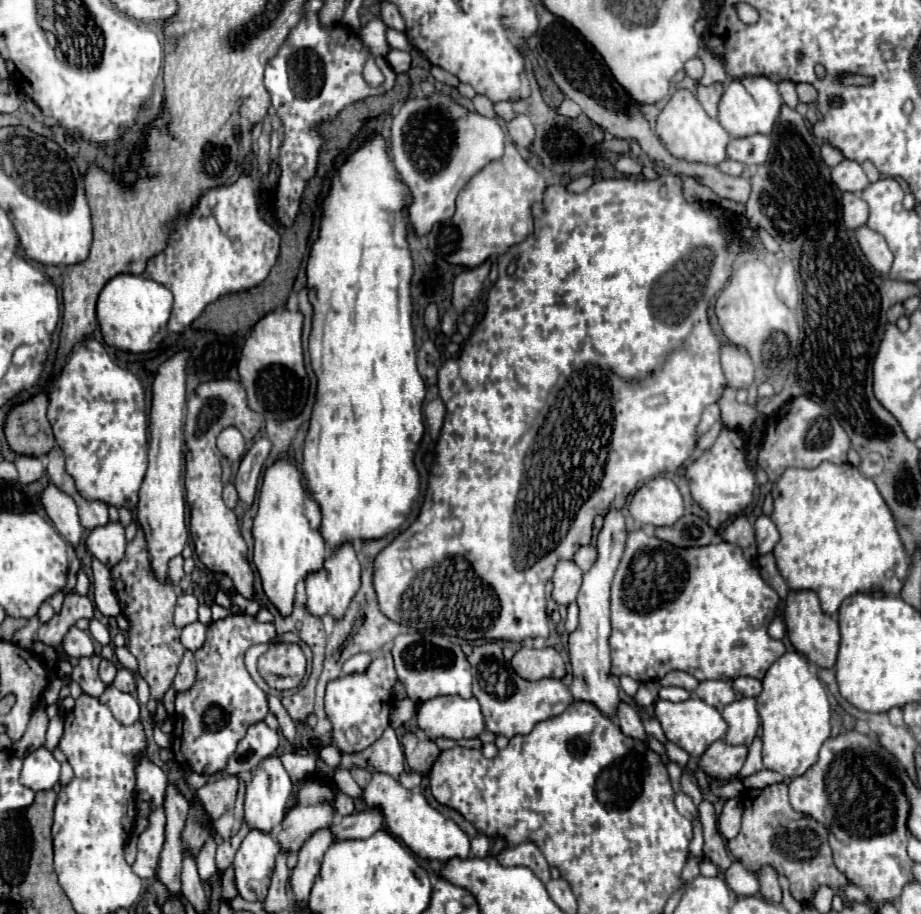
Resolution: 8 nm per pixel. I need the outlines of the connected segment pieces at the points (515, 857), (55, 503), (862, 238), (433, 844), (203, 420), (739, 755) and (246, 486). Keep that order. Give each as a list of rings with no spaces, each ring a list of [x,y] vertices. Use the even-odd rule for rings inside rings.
[[[522,842],[518,846],[504,848],[496,856],[496,860],[502,866],[526,866],[526,868],[530,868],[544,884],[550,880],[550,866],[544,860],[544,856],[538,850],[538,846],[532,844],[532,842]]]
[[[48,484],[44,488],[40,500],[44,504],[48,518],[56,526],[56,530],[72,546],[76,546],[82,538],[82,524],[80,524],[80,518],[76,512],[76,502],[68,494],[64,494],[60,488],[56,488],[54,484]]]
[[[860,226],[860,228],[856,228],[856,240],[858,240],[864,256],[872,264],[872,268],[880,274],[888,274],[894,256],[890,252],[884,236],[876,230],[870,230],[868,226]]]
[[[382,772],[374,774],[364,790],[364,800],[368,806],[380,806],[384,810],[388,830],[394,836],[398,836],[416,856],[426,860],[438,860],[438,862],[448,862],[452,858],[462,858],[462,860],[470,858],[472,850],[466,832],[460,830],[460,826],[454,820],[442,816],[436,808],[432,808],[420,792],[404,788],[392,776]]]
[[[230,378],[210,380],[210,382],[200,384],[188,398],[188,414],[186,414],[186,428],[184,428],[184,438],[186,438],[186,474],[184,474],[184,480],[186,480],[186,501],[190,508],[190,534],[192,534],[192,543],[200,562],[212,572],[228,574],[232,578],[236,590],[242,596],[252,598],[252,568],[250,568],[248,558],[246,558],[248,548],[246,548],[246,542],[240,534],[236,514],[222,500],[222,486],[224,484],[222,484],[220,450],[216,448],[216,438],[228,426],[236,426],[244,434],[246,440],[252,440],[262,426],[262,416],[248,408],[244,386],[236,380],[230,380]]]
[[[718,740],[702,754],[700,764],[710,776],[720,780],[730,780],[736,778],[746,756],[748,756],[748,746],[732,746],[726,744],[724,740]]]
[[[258,438],[240,462],[234,484],[238,490],[240,502],[244,502],[246,506],[252,506],[256,488],[258,488],[258,478],[262,474],[262,468],[264,468],[264,462],[266,462],[270,450],[272,450],[272,442],[268,438]]]

